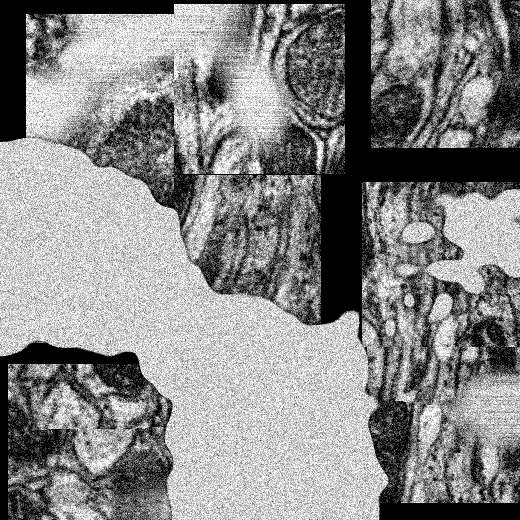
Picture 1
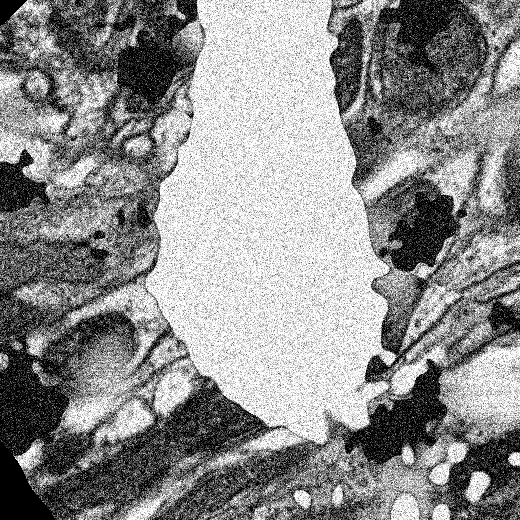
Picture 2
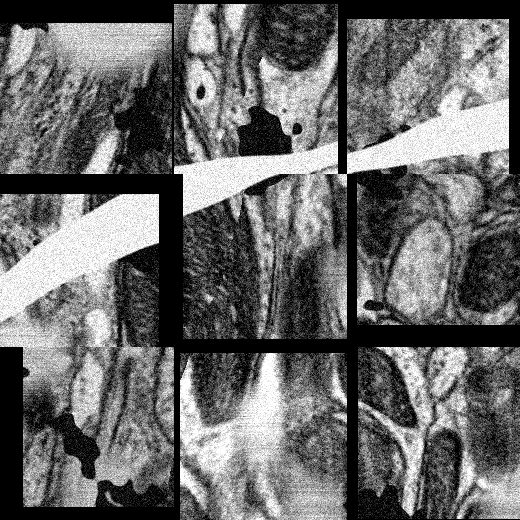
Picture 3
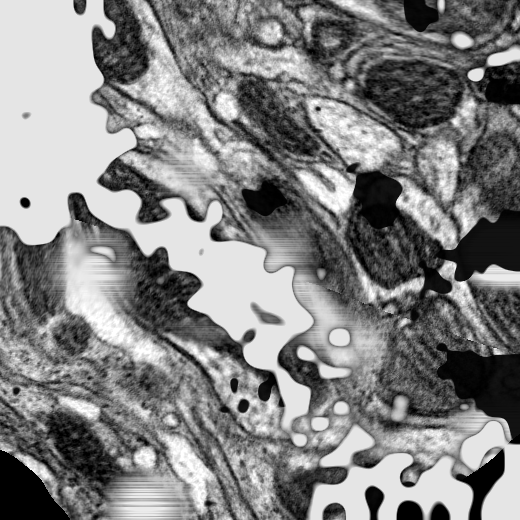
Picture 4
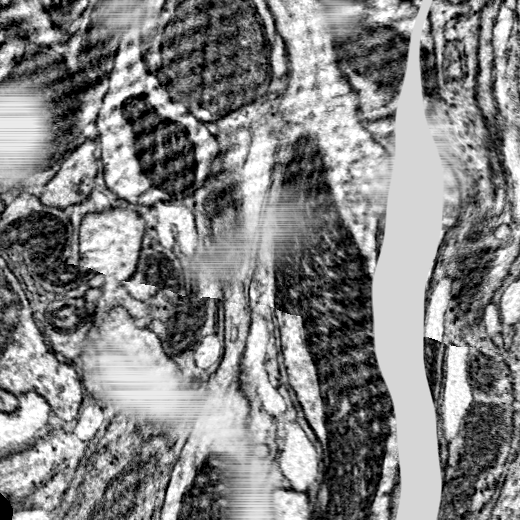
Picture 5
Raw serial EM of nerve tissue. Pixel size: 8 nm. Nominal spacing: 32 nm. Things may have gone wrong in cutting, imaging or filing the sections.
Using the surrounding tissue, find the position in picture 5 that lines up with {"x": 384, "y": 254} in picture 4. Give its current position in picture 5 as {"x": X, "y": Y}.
{"x": 172, "y": 151}

